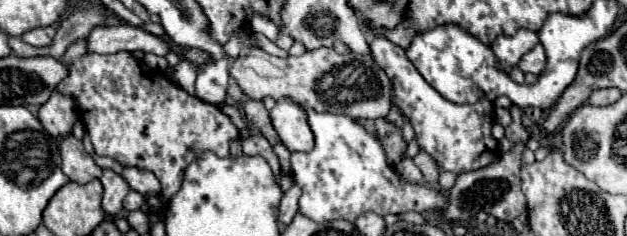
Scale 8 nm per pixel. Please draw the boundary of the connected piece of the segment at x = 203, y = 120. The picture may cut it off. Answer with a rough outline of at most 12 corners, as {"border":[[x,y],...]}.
{"border":[[67,47],[55,91],[97,155],[171,199],[239,129],[133,53]]}

